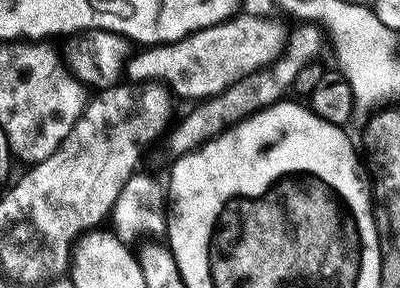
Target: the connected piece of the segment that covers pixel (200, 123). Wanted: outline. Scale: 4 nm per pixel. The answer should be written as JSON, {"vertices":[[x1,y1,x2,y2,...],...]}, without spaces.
{"vertices":[[301,25,294,33,292,30,288,34,284,51,272,65,231,83,231,87,227,87,222,93,198,100,194,104,197,106,177,126,174,124,168,130,169,149,173,152,173,155,190,153,191,150,205,144,212,137,218,137,224,129,238,125,243,119,247,119,282,100,292,90,295,77,299,75,299,71,303,71,303,67,307,67,311,62,322,56,320,54,321,48,324,45,326,48,327,37,320,28,318,29,313,25]]}

